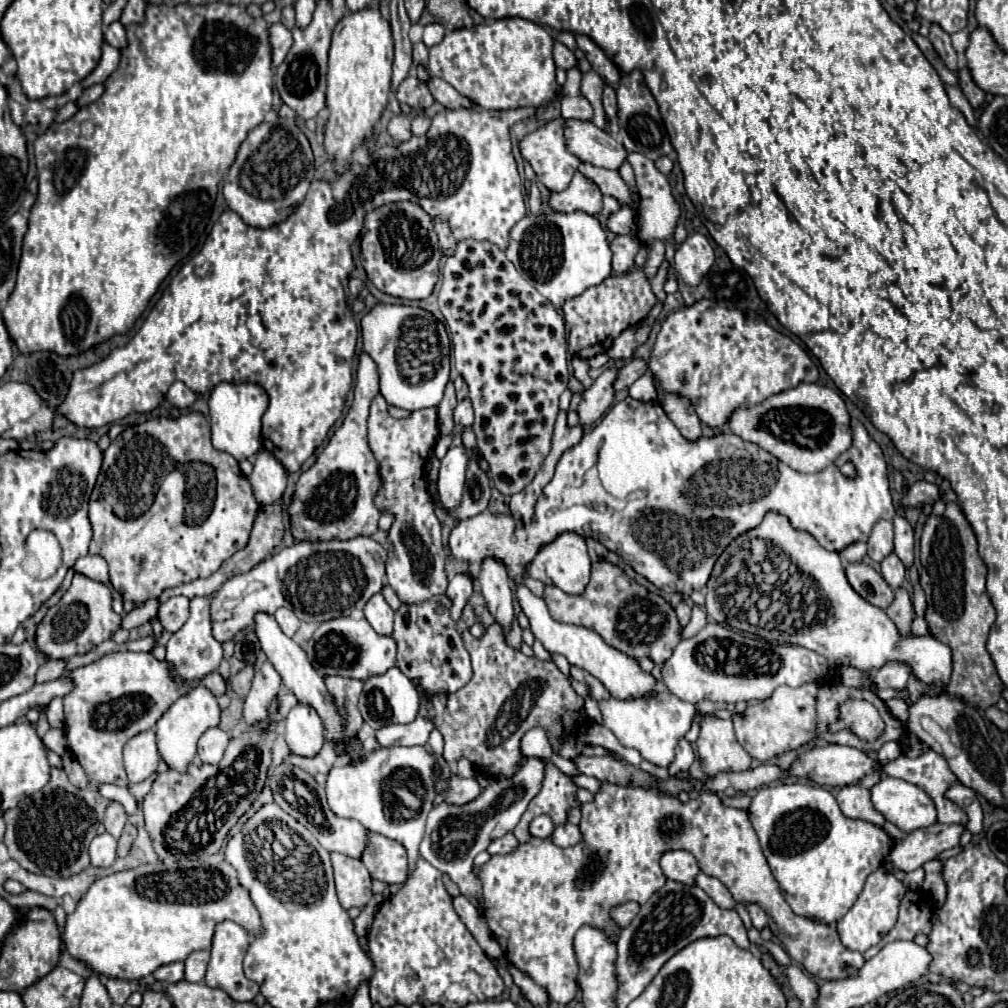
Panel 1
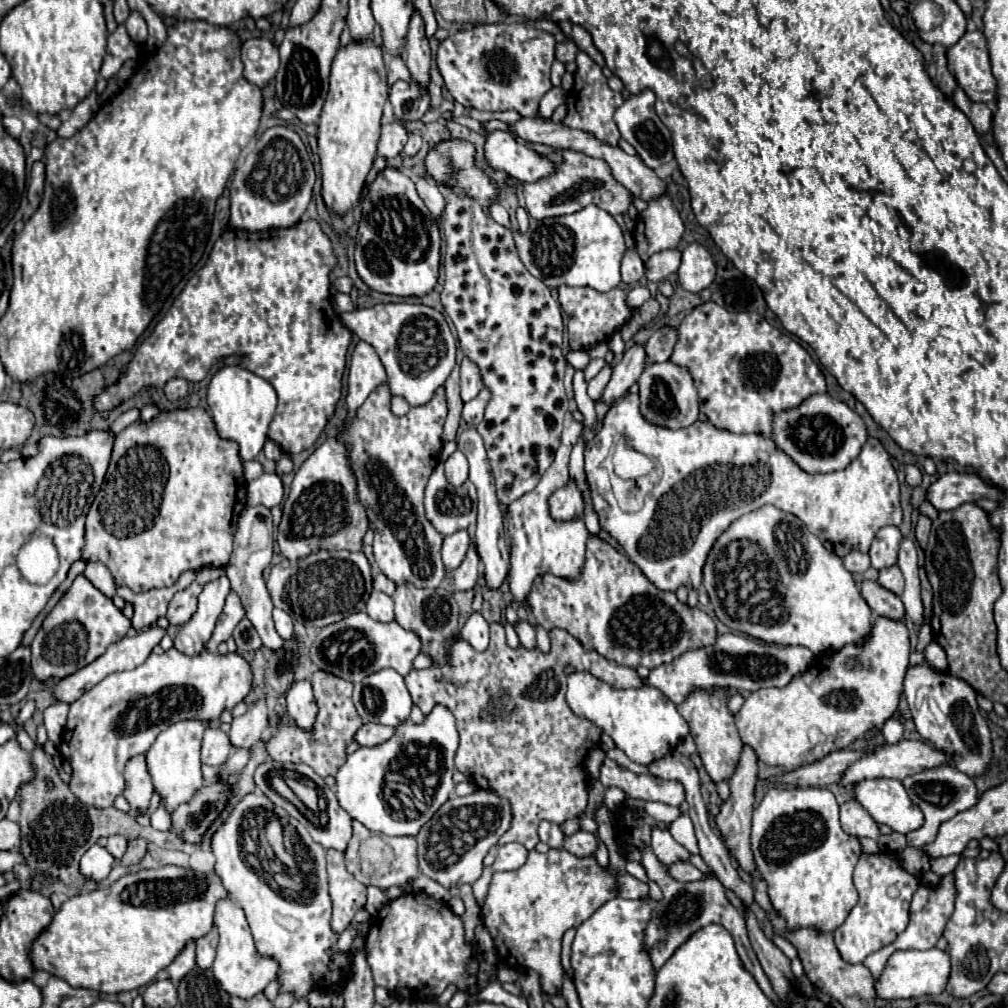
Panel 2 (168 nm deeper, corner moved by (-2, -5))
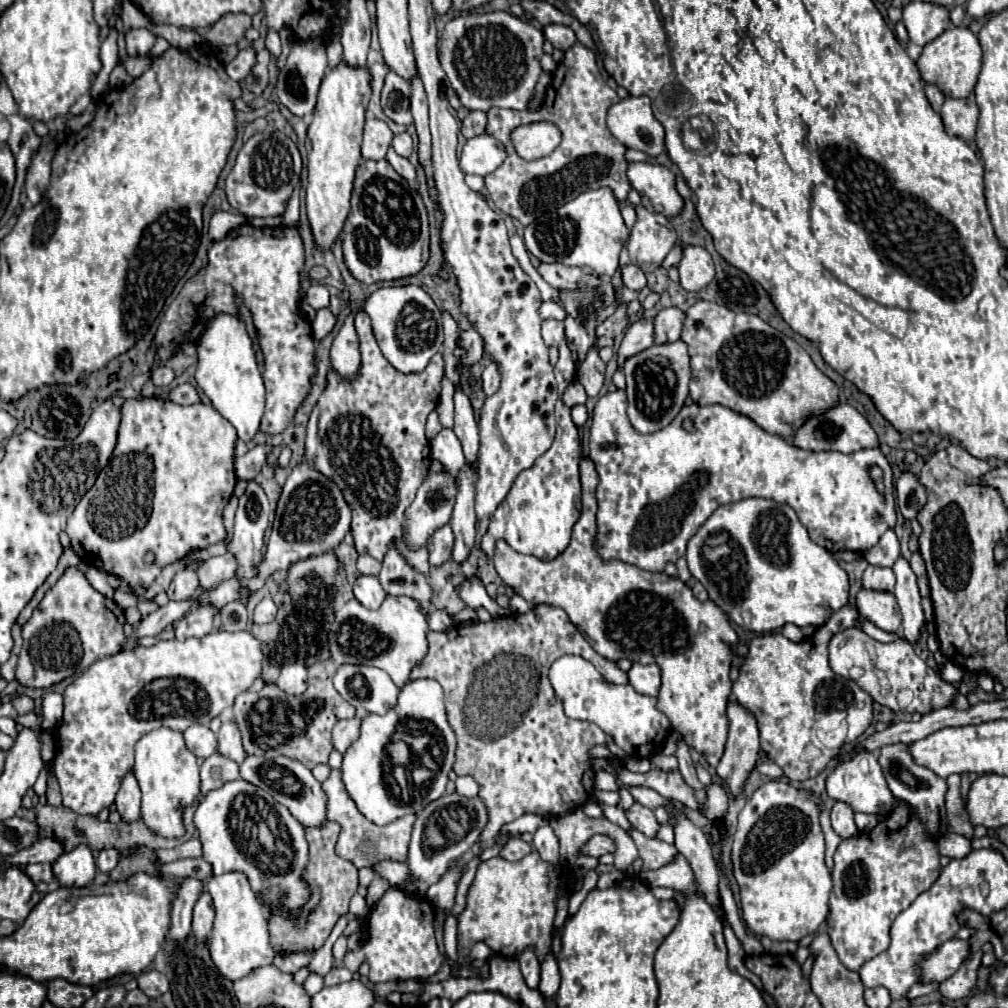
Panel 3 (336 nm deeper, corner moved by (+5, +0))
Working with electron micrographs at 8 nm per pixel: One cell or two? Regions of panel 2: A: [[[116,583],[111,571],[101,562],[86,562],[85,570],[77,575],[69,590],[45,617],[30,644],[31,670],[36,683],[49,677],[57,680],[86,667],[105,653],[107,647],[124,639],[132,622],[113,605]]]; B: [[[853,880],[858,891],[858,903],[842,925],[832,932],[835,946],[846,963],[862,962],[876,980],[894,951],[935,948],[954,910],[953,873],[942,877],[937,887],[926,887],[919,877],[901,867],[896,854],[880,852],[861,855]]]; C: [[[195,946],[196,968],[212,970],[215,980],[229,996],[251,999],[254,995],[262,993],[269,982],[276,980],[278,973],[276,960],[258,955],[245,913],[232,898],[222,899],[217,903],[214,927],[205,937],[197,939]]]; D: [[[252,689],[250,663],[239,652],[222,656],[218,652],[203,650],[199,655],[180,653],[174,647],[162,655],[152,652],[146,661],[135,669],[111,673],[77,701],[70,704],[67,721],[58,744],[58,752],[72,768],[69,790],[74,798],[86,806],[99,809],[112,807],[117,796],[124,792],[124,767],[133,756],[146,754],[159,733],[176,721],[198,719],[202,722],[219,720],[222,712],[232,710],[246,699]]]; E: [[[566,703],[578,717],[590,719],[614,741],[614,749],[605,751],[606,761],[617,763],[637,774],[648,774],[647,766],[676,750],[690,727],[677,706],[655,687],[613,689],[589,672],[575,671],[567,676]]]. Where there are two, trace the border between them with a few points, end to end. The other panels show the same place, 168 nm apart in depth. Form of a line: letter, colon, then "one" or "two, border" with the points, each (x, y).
A: two, border (82, 574), (96, 586), (110, 598)
B: two, border (920, 883), (911, 897), (908, 921), (904, 929), (888, 944), (871, 952), (862, 962)
C: two, border (215, 925), (217, 943), (210, 969)
D: one
E: two, border (615, 747), (619, 748), (634, 762), (646, 766)

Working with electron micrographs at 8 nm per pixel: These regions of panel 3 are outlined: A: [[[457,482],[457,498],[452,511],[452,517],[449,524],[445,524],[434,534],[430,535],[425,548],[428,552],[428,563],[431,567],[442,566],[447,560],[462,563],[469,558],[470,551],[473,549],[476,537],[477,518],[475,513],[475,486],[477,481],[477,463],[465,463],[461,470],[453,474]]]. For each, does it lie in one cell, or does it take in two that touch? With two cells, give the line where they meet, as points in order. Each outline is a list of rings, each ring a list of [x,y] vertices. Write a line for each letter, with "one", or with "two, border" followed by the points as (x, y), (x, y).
A: two, border (449, 522), (453, 534), (451, 558)

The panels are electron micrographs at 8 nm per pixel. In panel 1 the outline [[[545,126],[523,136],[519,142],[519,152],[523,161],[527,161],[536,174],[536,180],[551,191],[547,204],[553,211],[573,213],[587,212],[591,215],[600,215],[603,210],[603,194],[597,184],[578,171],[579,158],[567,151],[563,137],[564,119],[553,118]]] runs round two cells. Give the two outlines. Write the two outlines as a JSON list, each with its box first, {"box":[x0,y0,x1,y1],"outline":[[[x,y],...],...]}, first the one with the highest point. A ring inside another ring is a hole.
[{"box":[519,117,579,192],"outline":[[[562,117],[553,118],[546,122],[545,126],[536,128],[535,131],[523,136],[519,142],[519,152],[523,161],[527,161],[536,174],[536,180],[547,187],[547,190],[559,192],[567,189],[573,179],[573,175],[578,171],[579,158],[567,151],[563,137],[564,119]]]},{"box":[547,171,603,215],"outline":[[[576,171],[567,189],[551,191],[547,204],[557,212],[600,215],[603,210],[603,194],[593,180],[584,176],[581,171]]]}]

